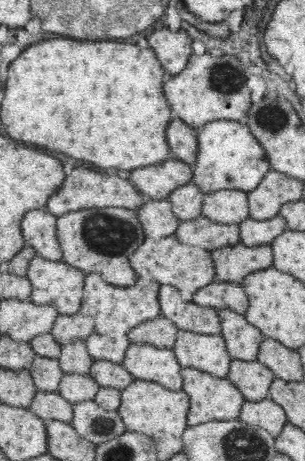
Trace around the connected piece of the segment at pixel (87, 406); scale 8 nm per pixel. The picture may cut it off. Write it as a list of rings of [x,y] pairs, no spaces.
[[[95,400],[73,403],[71,426],[77,433],[95,445],[107,443],[113,436],[123,435],[128,431],[119,417],[119,412],[101,407]]]

